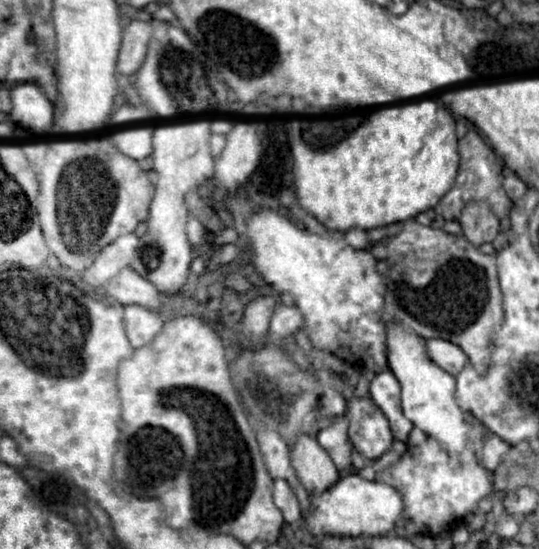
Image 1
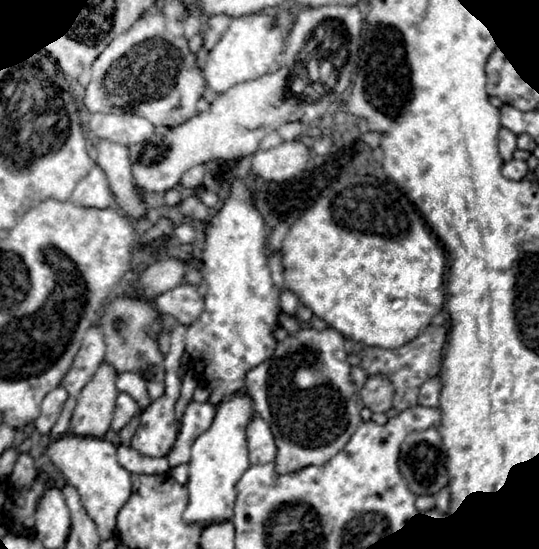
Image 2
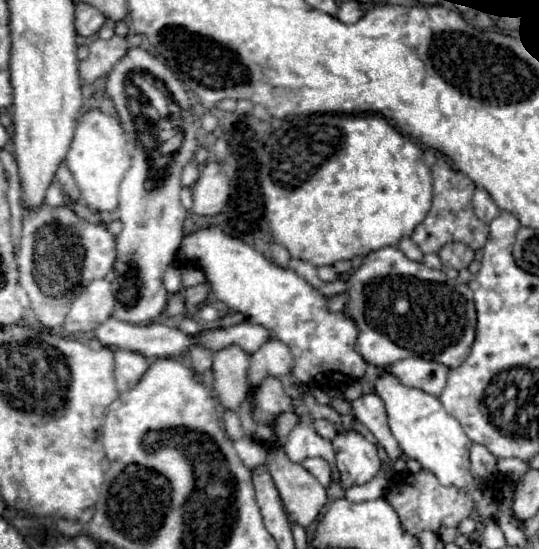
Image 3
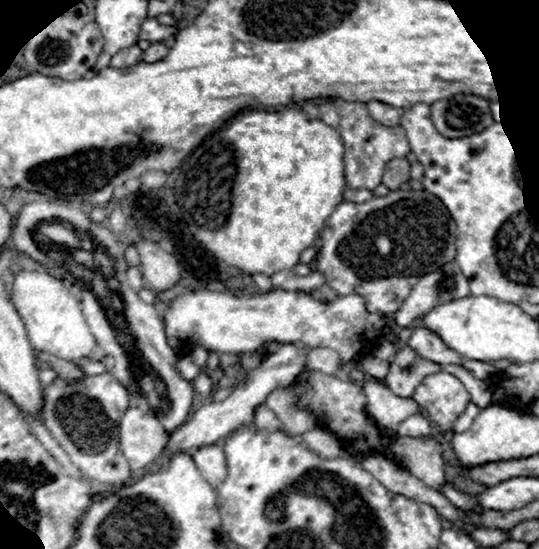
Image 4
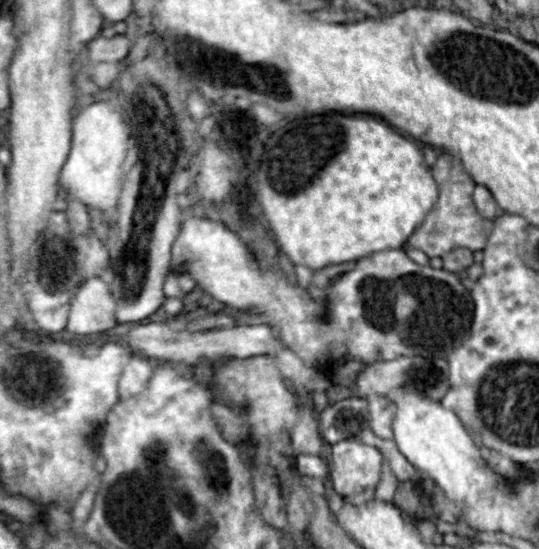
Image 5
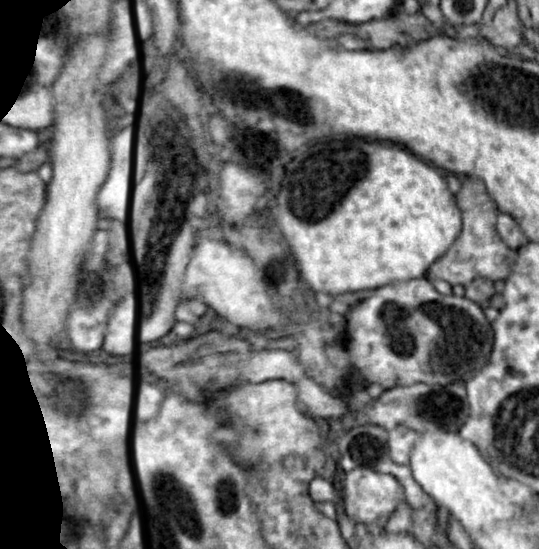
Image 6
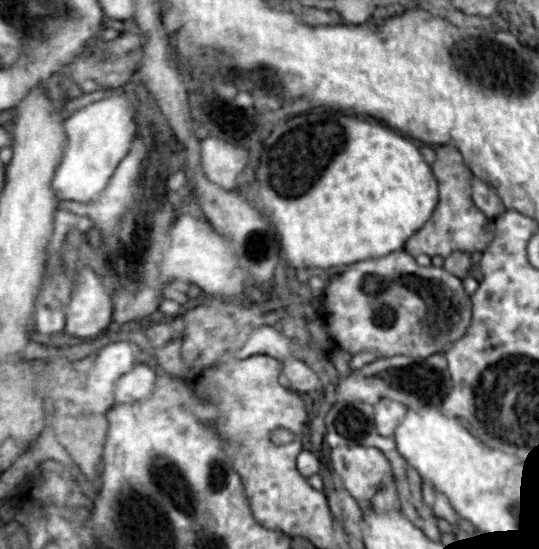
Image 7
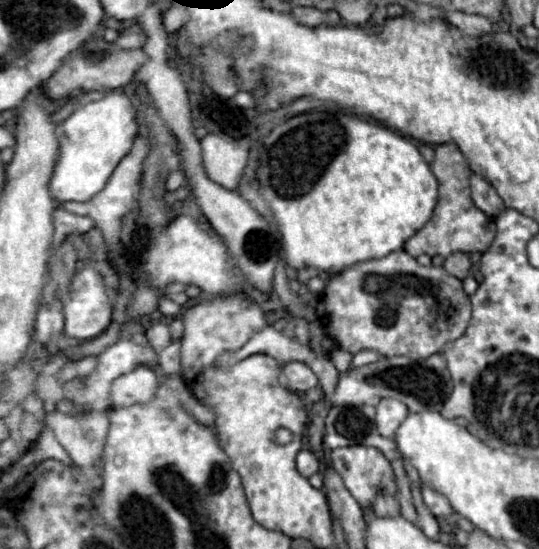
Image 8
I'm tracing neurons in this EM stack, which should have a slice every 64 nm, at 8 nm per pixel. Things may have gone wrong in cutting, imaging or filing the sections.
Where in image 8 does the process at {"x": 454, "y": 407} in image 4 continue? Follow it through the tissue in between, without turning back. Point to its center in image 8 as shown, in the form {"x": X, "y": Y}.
{"x": 367, "y": 475}

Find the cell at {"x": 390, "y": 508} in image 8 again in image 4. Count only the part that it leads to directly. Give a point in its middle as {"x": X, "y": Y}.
{"x": 481, "y": 392}

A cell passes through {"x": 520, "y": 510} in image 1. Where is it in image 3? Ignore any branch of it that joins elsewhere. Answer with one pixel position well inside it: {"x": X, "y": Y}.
{"x": 533, "y": 493}

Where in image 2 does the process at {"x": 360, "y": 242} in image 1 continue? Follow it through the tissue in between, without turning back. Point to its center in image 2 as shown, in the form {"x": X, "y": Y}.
{"x": 289, "y": 302}

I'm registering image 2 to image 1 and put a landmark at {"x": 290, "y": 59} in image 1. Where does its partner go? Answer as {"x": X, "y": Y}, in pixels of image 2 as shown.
{"x": 406, "y": 121}

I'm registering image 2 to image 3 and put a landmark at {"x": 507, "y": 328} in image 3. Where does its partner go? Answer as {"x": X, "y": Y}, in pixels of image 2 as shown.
{"x": 346, "y": 480}

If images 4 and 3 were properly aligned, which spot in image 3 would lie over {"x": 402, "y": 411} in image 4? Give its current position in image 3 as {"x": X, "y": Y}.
{"x": 315, "y": 449}

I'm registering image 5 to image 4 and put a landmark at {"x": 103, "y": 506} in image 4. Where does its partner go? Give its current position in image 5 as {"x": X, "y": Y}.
{"x": 21, "y": 339}

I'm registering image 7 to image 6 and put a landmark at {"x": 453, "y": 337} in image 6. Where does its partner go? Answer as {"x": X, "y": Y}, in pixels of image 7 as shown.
{"x": 433, "y": 309}

